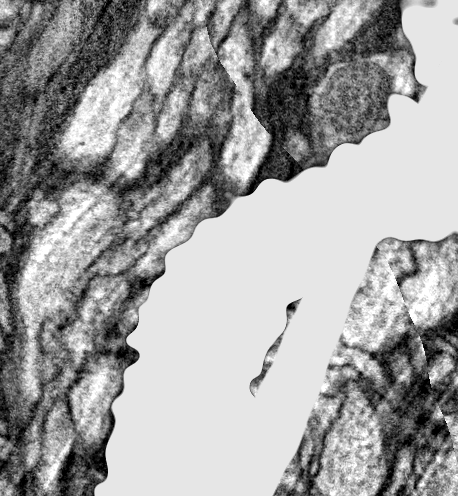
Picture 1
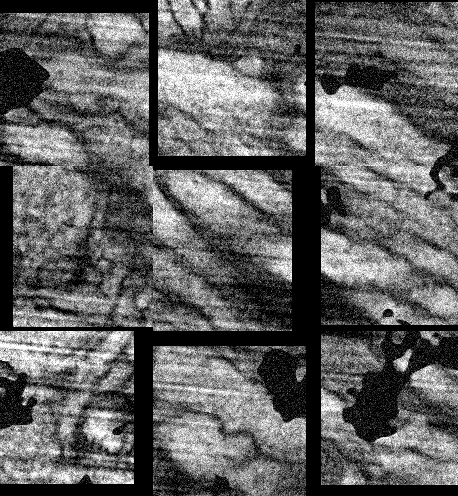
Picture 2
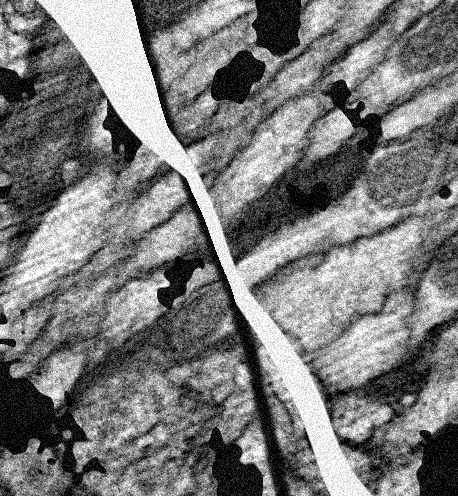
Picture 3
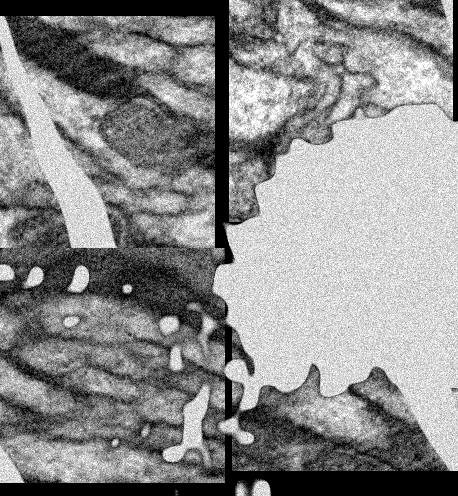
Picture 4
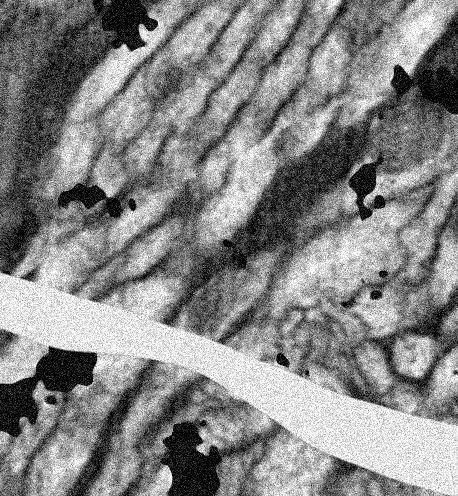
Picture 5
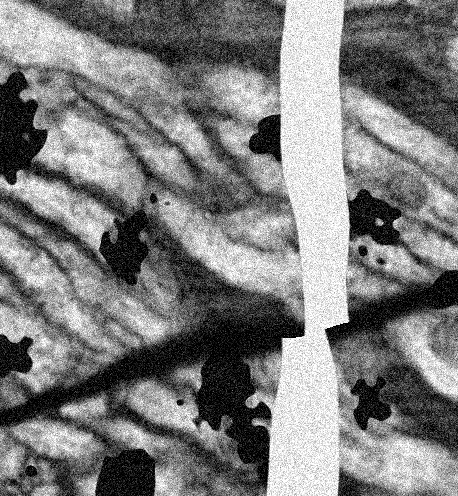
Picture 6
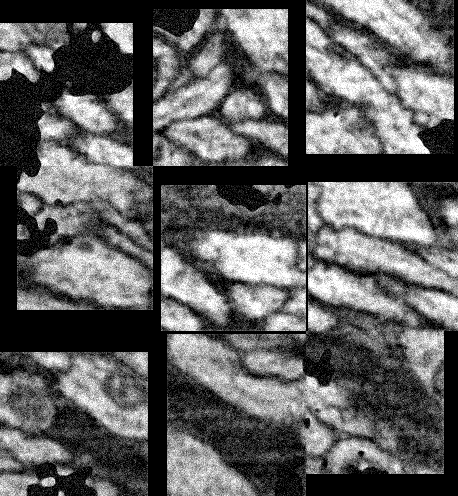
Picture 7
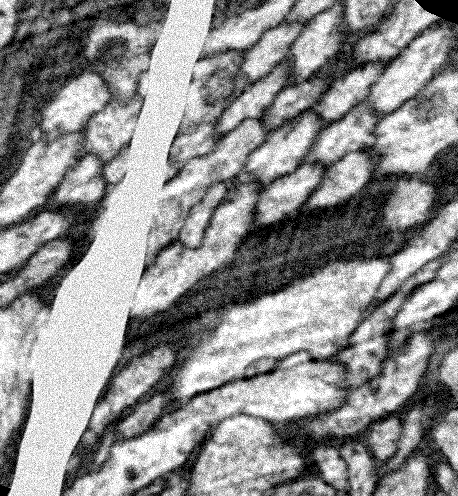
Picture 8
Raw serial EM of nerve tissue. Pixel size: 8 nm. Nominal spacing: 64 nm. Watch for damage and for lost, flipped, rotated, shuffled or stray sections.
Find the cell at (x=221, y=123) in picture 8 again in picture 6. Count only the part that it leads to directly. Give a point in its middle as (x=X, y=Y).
(x=424, y=243)

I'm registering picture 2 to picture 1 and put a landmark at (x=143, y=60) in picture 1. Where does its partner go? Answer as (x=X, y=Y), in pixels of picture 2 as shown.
(x=417, y=161)

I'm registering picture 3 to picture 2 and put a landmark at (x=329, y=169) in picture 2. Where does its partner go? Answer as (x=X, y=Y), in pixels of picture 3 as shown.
(x=200, y=120)

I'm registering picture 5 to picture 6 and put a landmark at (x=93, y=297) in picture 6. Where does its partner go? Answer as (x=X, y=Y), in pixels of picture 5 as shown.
(x=260, y=346)

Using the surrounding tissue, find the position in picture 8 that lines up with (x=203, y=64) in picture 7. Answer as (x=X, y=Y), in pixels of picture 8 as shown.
(x=330, y=457)

